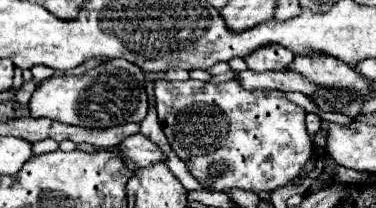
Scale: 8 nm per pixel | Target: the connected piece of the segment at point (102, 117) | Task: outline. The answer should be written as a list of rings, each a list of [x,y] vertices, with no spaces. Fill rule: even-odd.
[[[108,59],[78,77],[50,77],[36,85],[28,109],[34,119],[48,117],[52,121],[88,129],[108,129],[128,121],[142,123],[148,111],[144,71],[126,59]]]

